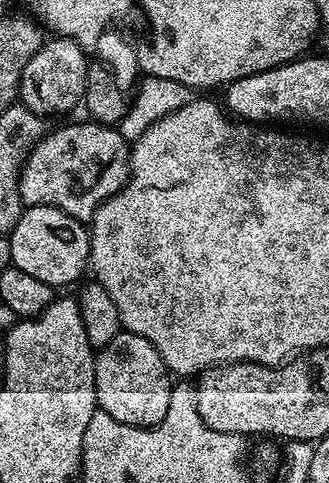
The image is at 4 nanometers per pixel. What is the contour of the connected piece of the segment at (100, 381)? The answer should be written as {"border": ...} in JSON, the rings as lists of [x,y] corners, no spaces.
{"border":[[[120,330],[117,338],[113,338],[113,342],[98,349],[95,358],[95,402],[98,411],[109,414],[109,418],[117,418],[117,422],[134,428],[153,428],[163,421],[165,414],[169,414],[172,387],[172,373],[168,372],[161,354],[157,354],[157,350],[153,346],[153,342],[132,332]]]}

